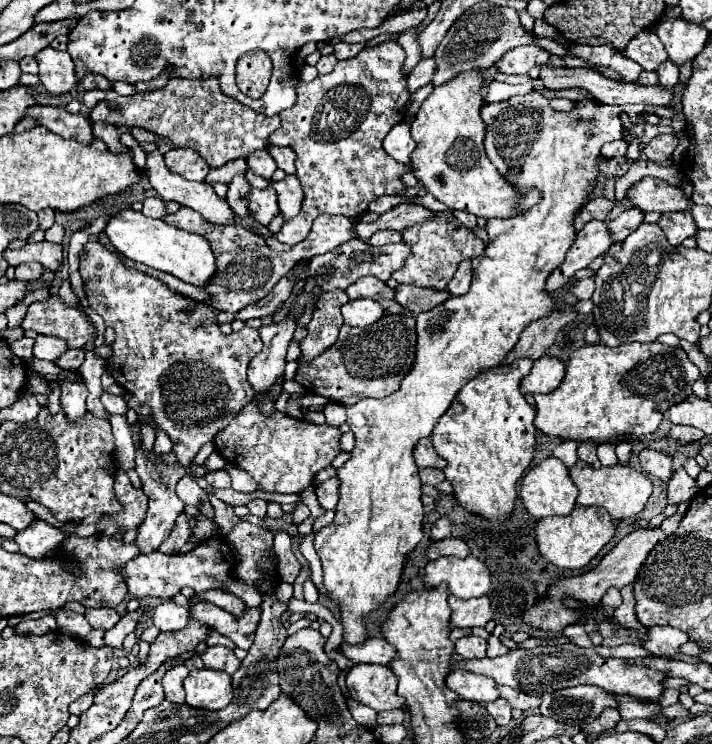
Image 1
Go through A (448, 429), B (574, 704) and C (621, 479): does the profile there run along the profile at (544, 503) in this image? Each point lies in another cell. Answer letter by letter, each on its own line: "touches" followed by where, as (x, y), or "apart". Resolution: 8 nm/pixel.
A: touches (524, 473)
B: apart
C: touches (573, 484)

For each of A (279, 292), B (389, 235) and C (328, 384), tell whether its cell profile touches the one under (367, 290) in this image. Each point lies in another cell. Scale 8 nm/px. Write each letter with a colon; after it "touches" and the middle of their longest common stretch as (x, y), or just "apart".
A: apart
B: apart
C: touches (397, 314)

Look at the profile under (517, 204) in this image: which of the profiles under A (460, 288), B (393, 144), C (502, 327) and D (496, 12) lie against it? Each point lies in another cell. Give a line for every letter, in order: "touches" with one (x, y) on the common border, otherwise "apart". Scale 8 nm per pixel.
A: apart
B: touches (415, 145)
C: touches (503, 175)
D: touches (458, 74)

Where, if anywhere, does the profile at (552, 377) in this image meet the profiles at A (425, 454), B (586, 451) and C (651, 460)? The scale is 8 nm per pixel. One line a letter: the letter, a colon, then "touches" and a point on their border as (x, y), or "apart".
A: apart
B: apart
C: apart

